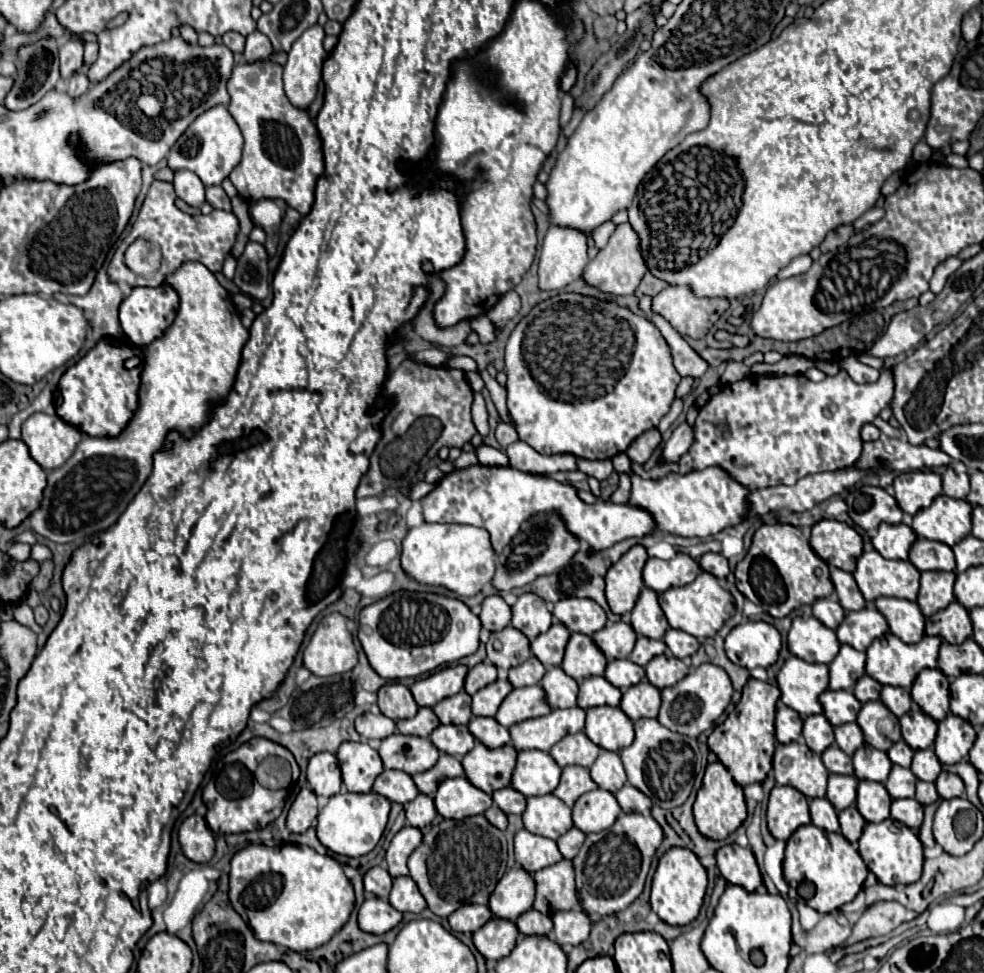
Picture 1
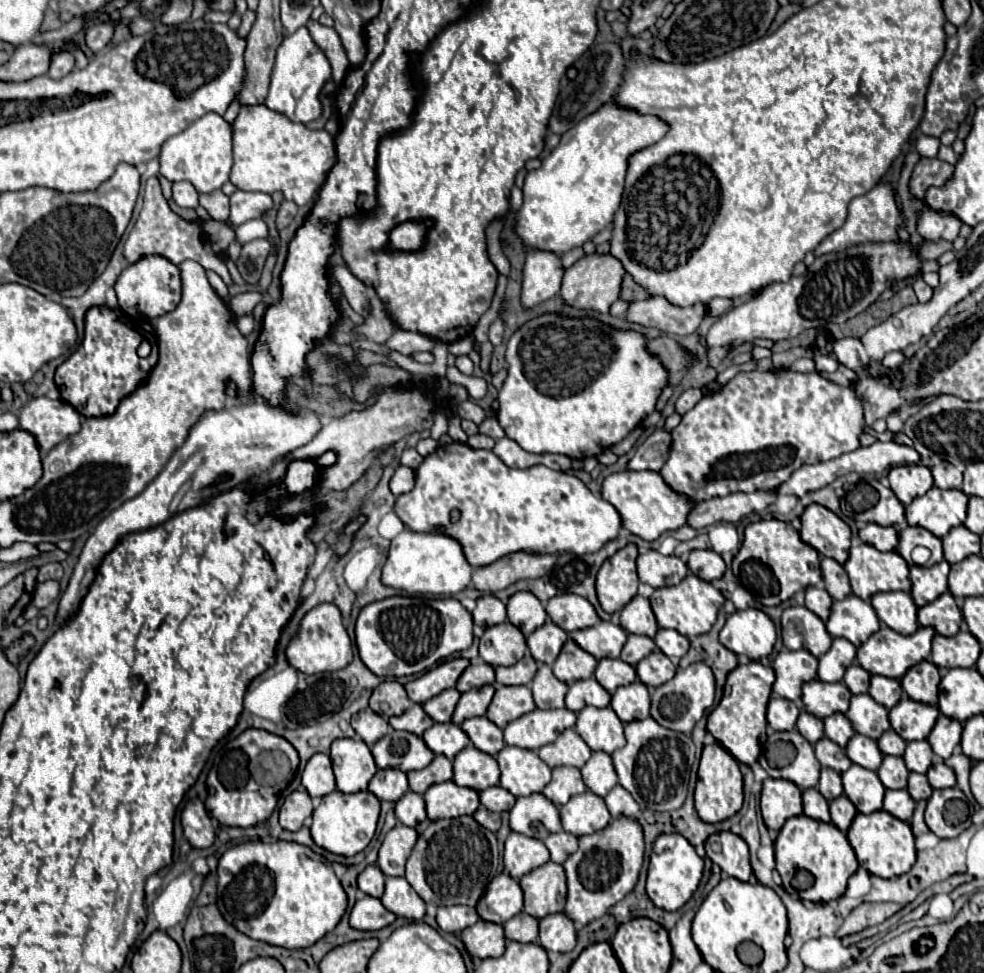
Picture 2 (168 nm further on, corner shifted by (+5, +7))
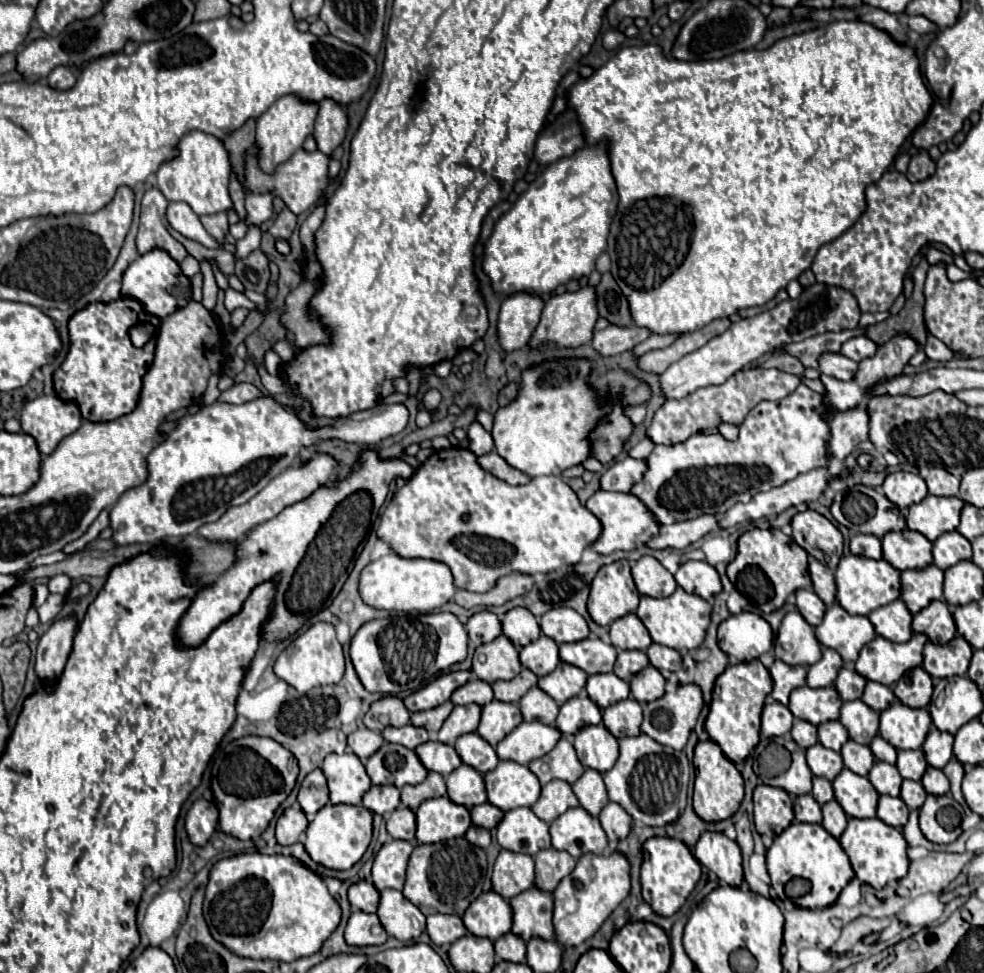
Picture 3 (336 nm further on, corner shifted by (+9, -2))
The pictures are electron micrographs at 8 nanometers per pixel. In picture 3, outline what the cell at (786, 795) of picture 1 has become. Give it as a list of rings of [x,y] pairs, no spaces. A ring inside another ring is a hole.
[[[759,784],[753,792],[753,820],[759,834],[779,836],[793,822],[793,804],[783,788]]]

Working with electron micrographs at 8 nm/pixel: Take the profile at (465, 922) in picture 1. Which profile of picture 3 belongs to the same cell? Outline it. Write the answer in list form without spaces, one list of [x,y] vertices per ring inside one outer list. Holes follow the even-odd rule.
[[[431,914],[427,916],[427,934],[433,944],[453,944],[467,934],[467,928],[459,916],[451,914]]]

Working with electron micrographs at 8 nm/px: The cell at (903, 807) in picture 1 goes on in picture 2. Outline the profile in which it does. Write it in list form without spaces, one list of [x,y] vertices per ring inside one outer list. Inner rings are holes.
[[[901,789],[901,791],[885,791],[885,801],[883,801],[883,809],[891,815],[895,815],[901,821],[909,821],[915,809],[915,801],[913,797]]]

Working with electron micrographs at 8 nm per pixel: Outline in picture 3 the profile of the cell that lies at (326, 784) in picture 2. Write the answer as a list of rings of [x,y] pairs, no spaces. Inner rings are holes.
[[[319,768],[305,776],[301,790],[299,790],[299,804],[307,816],[313,816],[317,810],[329,804],[327,780]]]

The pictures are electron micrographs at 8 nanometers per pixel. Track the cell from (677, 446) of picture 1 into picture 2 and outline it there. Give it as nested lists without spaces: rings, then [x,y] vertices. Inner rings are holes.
[[[655,429],[629,459],[629,471],[659,471],[669,457],[669,433]]]

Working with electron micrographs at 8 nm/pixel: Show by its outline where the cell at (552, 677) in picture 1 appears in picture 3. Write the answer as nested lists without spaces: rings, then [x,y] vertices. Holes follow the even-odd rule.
[[[539,686],[529,688],[529,692],[521,698],[519,708],[525,722],[541,720],[543,724],[549,724],[549,726],[555,724],[555,718],[559,714],[559,704],[549,694],[541,692]]]

